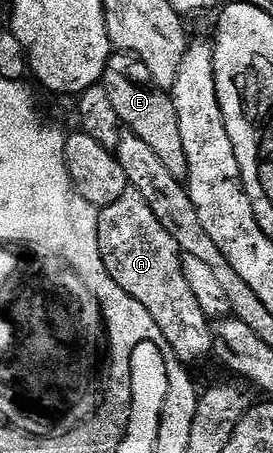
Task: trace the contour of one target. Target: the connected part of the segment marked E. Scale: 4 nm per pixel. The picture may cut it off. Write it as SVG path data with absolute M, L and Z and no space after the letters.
M118 51L111 54L100 83L105 87L123 126L138 138L144 139L144 143L152 147L153 153L160 155L164 167L168 167L172 175L185 178L188 157L184 155L184 142L180 139L179 116L176 115L173 96L156 83L148 67L133 54Z

